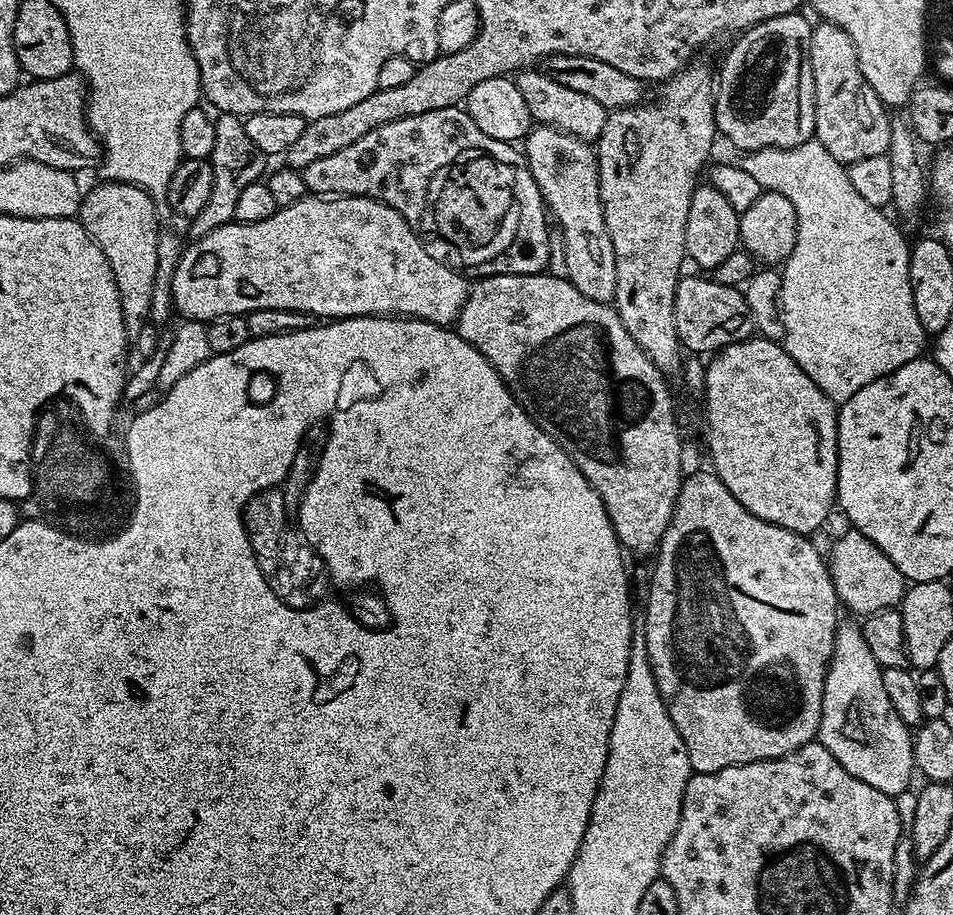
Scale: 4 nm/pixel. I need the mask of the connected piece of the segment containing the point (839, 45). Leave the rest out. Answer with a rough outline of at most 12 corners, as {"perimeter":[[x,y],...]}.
{"perimeter":[[850,34],[810,38],[815,139],[842,165],[885,155],[889,109]]}

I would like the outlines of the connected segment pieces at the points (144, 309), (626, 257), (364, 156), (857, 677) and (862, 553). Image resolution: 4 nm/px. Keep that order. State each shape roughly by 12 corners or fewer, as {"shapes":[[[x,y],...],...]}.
{"shapes":[[[117,180],[80,201],[110,262],[126,334],[158,289],[157,201]],[[714,68],[611,109],[595,141],[614,307],[666,378]],[[463,107],[310,162],[452,247],[461,273],[547,269],[550,220],[515,143]],[[841,623],[818,740],[854,778],[887,785],[896,731],[859,623]],[[855,530],[826,556],[839,603],[861,617],[897,607],[898,566]]]}

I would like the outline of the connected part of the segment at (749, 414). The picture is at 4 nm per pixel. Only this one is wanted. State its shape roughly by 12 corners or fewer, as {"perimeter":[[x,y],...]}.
{"perimeter":[[761,336],[705,365],[711,469],[813,535],[837,405]]}

